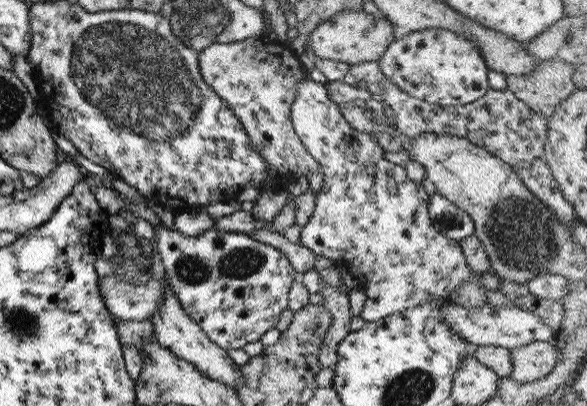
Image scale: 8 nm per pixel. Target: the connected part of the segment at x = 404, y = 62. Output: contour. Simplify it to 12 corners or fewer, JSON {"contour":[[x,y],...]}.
{"contour":[[440,28],[392,40],[382,77],[441,107],[489,89],[466,38]]}

